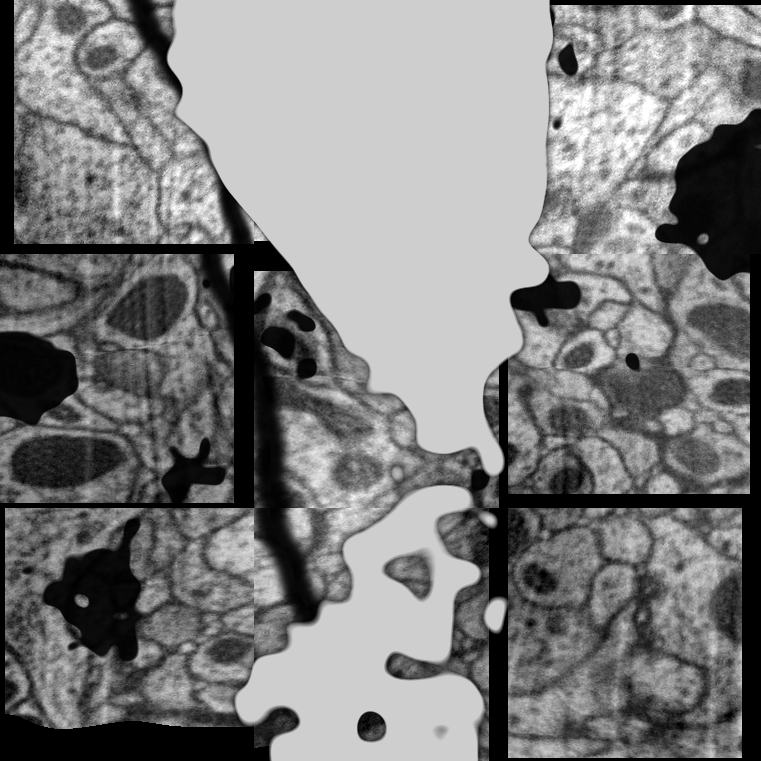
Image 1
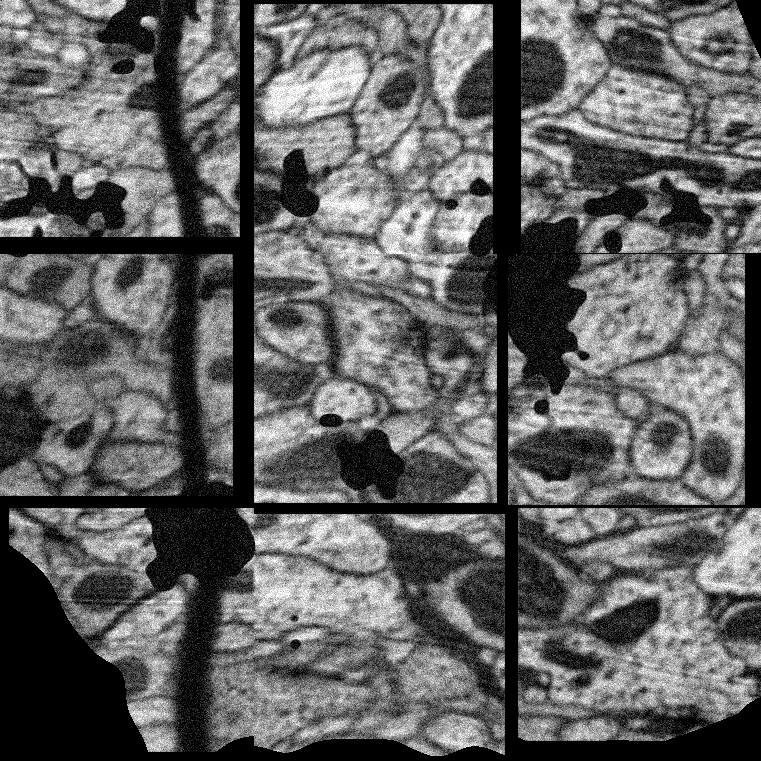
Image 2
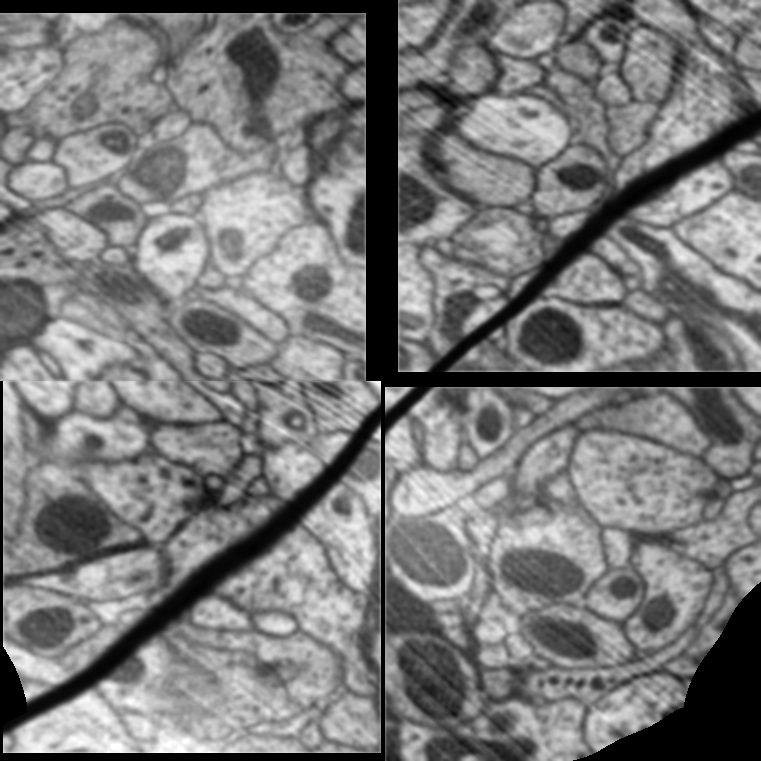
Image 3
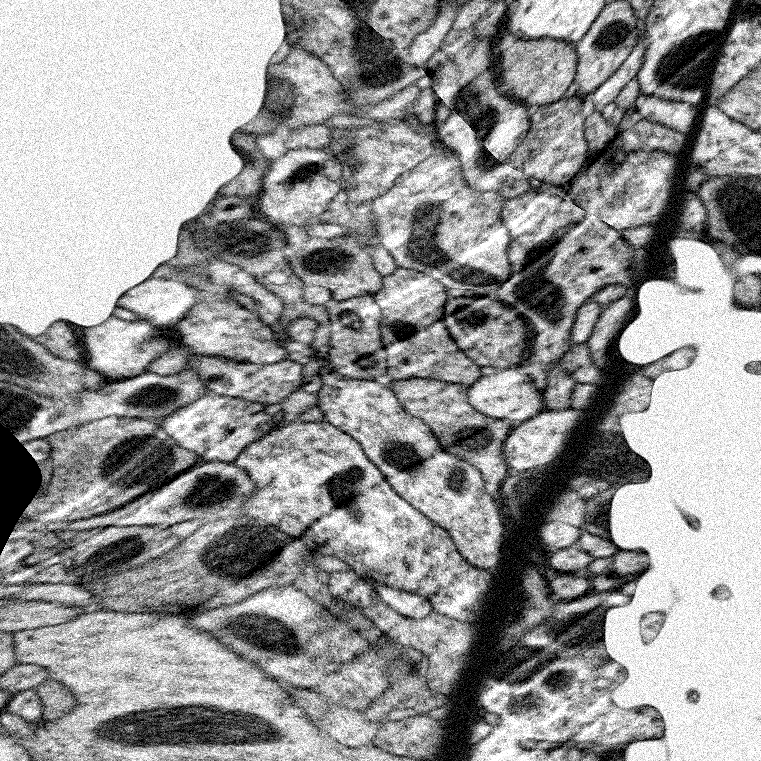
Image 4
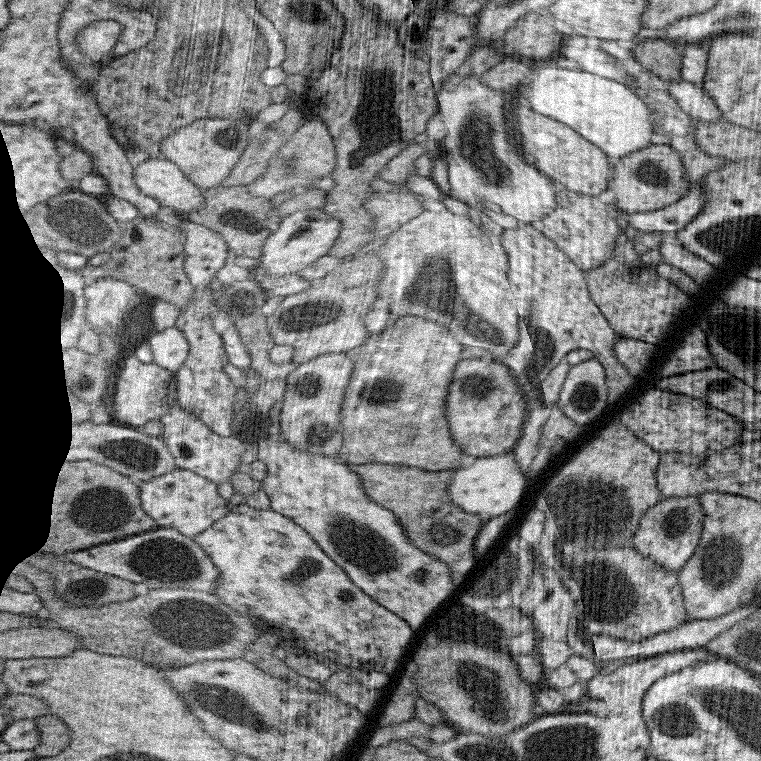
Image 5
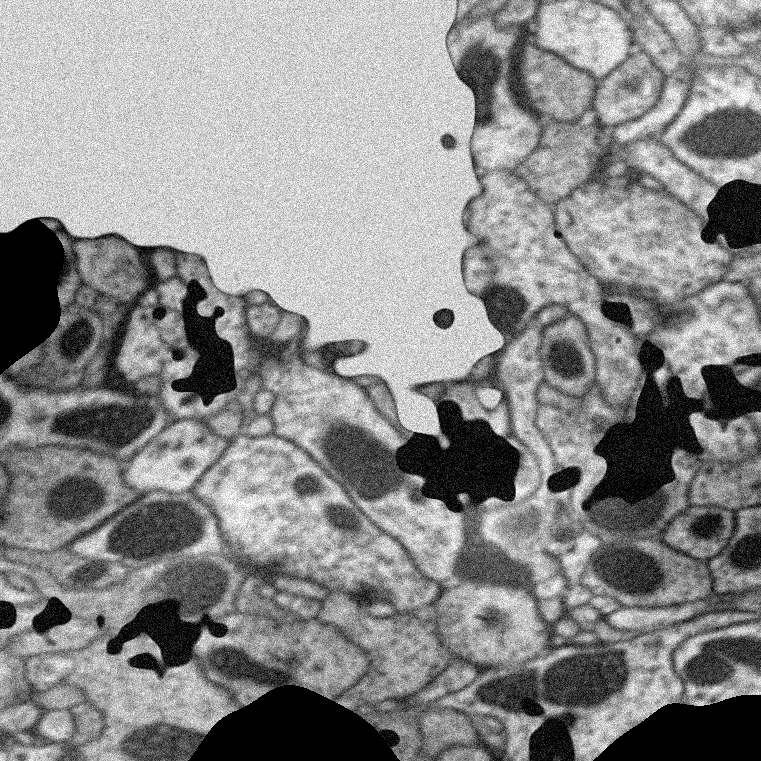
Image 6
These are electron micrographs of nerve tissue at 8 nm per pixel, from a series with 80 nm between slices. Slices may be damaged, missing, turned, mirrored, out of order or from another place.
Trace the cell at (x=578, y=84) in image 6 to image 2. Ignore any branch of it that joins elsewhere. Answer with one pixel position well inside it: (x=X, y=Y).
(x=318, y=147)

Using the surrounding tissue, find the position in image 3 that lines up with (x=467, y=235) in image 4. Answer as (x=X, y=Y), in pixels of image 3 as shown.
(x=357, y=302)

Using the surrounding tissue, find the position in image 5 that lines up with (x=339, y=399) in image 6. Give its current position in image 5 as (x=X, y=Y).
(x=331, y=479)

